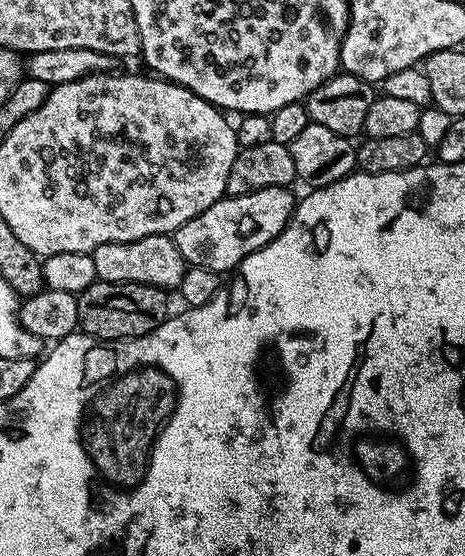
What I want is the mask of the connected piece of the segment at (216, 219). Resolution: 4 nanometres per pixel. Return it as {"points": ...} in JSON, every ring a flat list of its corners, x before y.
{"points":[[265,188,243,196,226,196,216,201,204,214,184,222,173,232,173,238,187,265,207,268,219,274,235,271,248,254,268,246,280,230,290,221,296,196,290,188]]}

